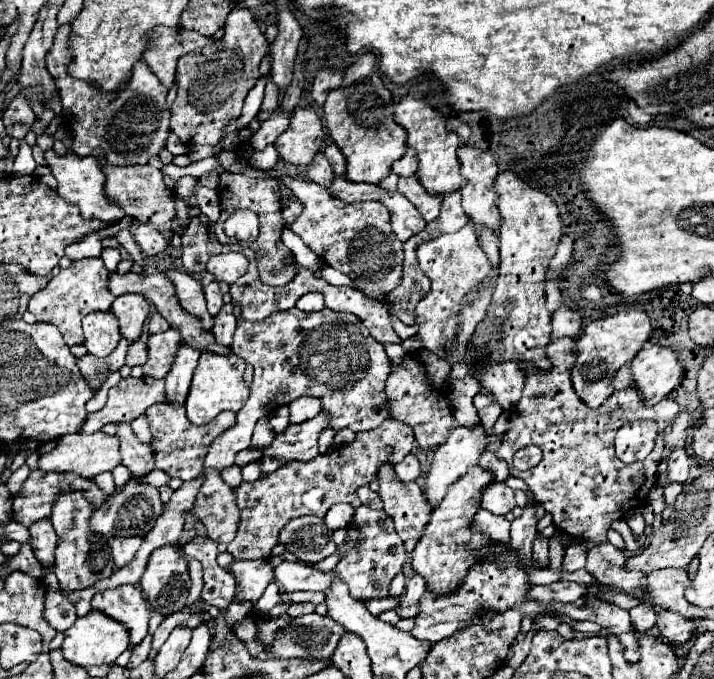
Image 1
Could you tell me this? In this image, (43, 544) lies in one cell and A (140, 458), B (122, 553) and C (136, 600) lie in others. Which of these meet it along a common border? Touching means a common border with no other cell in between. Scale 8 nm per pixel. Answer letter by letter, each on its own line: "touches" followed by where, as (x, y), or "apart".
A: apart
B: apart
C: apart

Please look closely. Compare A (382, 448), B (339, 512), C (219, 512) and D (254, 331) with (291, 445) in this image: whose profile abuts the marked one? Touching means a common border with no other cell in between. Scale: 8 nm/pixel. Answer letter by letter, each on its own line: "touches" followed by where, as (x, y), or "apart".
A: touches (289, 461)
B: apart
C: apart
D: touches (328, 415)

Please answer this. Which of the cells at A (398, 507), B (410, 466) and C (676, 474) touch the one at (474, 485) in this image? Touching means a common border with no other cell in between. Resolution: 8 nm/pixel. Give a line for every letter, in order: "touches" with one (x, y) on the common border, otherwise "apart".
A: touches (423, 530)
B: apart
C: apart

